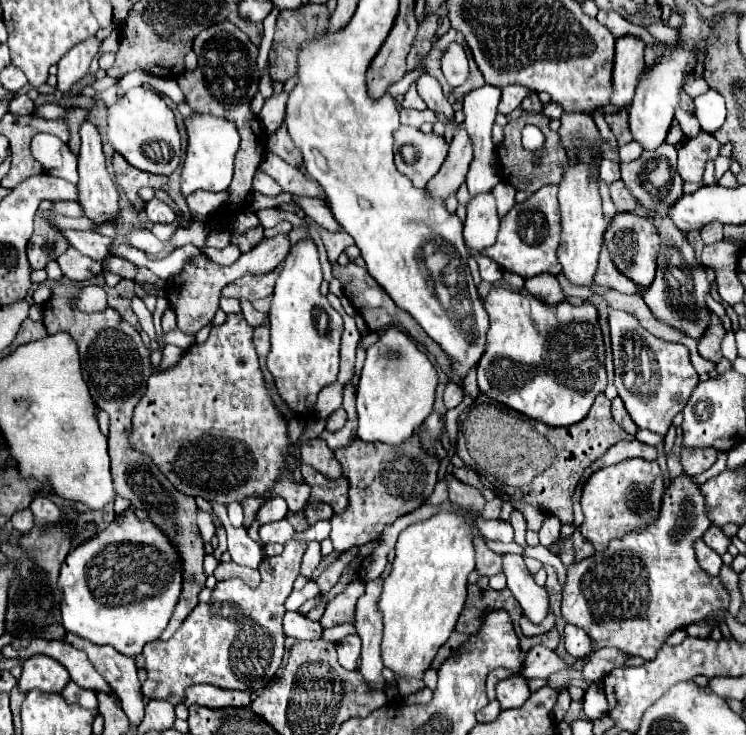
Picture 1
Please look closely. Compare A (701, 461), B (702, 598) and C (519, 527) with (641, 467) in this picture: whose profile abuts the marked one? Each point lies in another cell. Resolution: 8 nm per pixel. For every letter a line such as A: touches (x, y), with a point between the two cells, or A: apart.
A: apart
B: touches (635, 530)
C: apart

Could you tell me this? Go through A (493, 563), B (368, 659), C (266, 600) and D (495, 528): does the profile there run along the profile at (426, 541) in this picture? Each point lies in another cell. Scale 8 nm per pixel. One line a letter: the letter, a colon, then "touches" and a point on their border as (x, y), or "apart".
A: touches (474, 550)
B: touches (382, 621)
C: apart
D: touches (476, 526)

